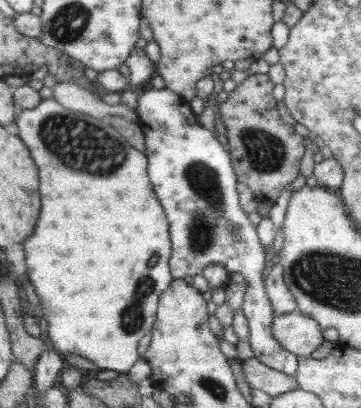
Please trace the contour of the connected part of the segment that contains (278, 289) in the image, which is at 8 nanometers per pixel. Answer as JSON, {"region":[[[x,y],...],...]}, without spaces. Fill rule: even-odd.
{"region":[[[276,260],[267,279],[264,281],[264,285],[273,306],[274,315],[290,314],[298,311],[295,297],[285,286],[282,266]]]}

